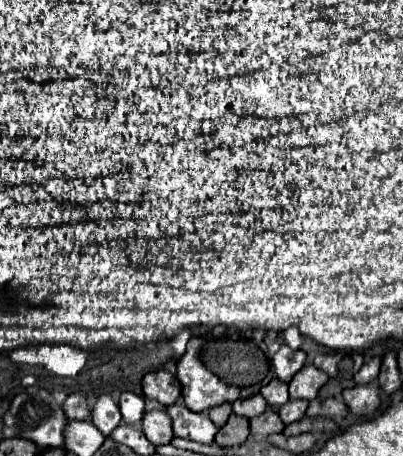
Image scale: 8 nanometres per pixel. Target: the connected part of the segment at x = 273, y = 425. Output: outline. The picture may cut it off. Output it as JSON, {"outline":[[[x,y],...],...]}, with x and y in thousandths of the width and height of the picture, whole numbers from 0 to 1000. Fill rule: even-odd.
{"outline":[[[660,897],[645,914],[625,919],[625,954],[665,958],[675,950],[700,950],[700,945],[705,945],[705,928],[695,923],[685,897]]]}

